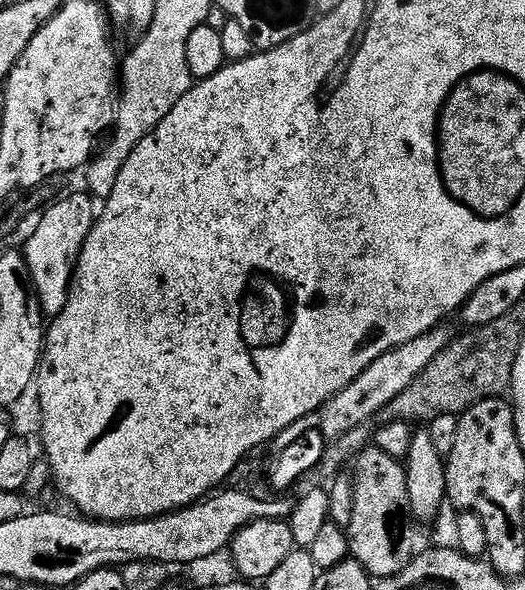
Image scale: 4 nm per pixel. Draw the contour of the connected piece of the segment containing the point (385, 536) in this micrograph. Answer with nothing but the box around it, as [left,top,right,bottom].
[347,445,427,569]

